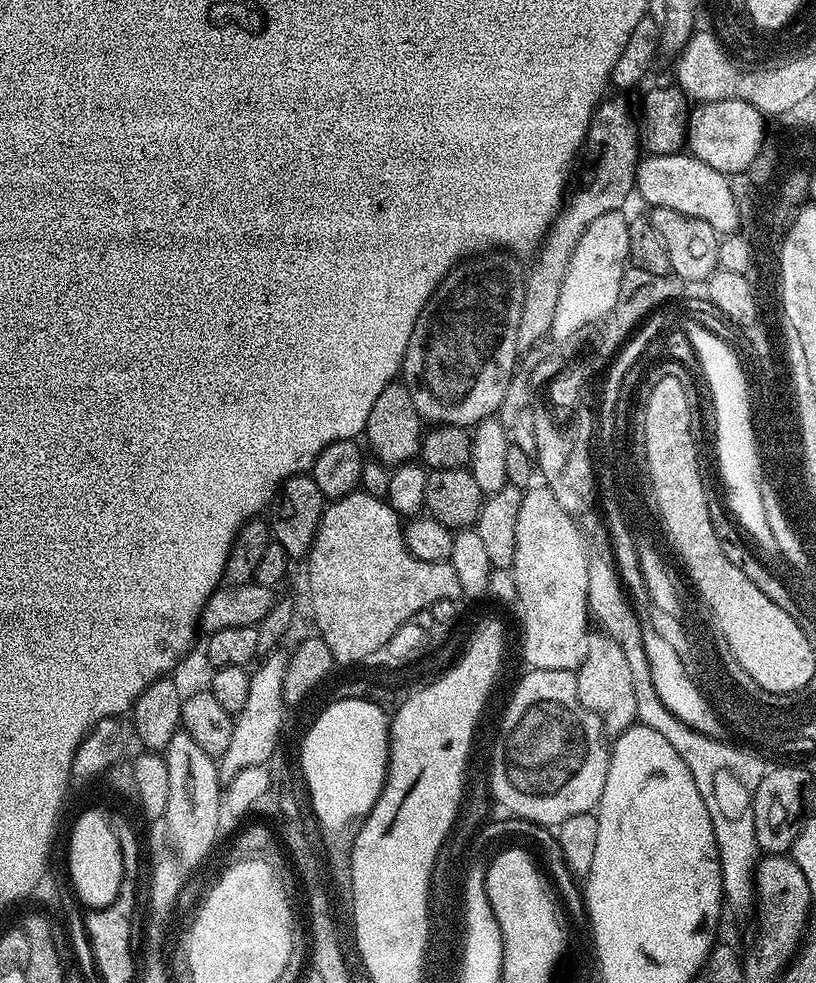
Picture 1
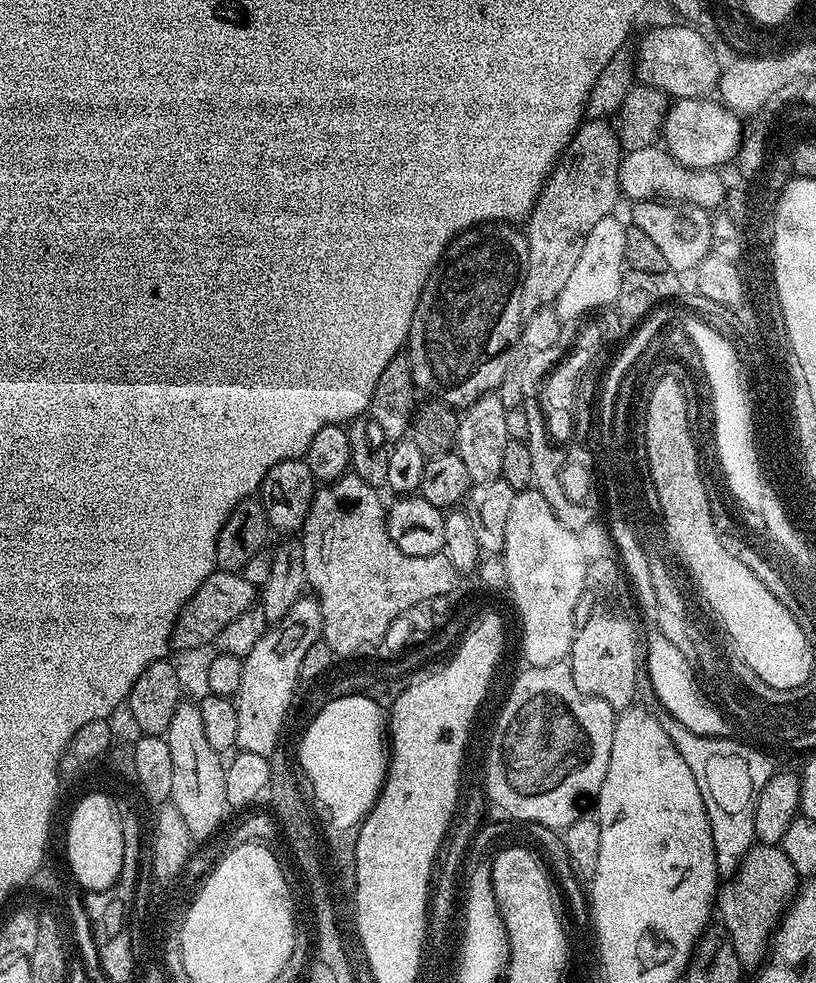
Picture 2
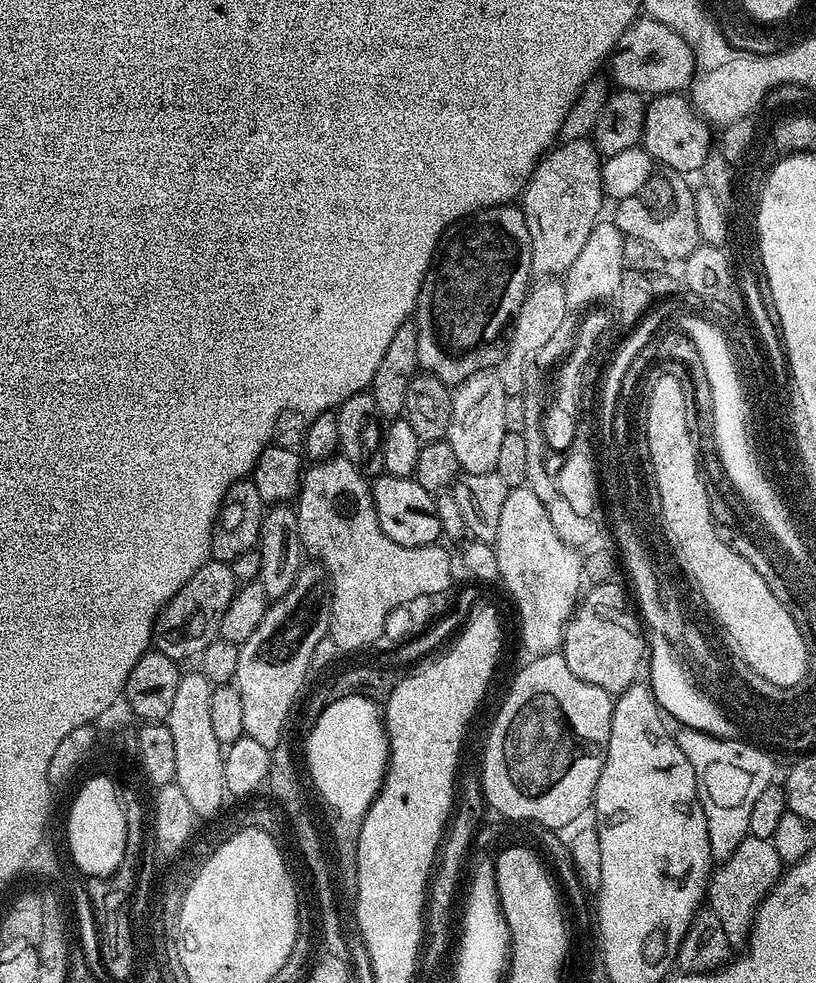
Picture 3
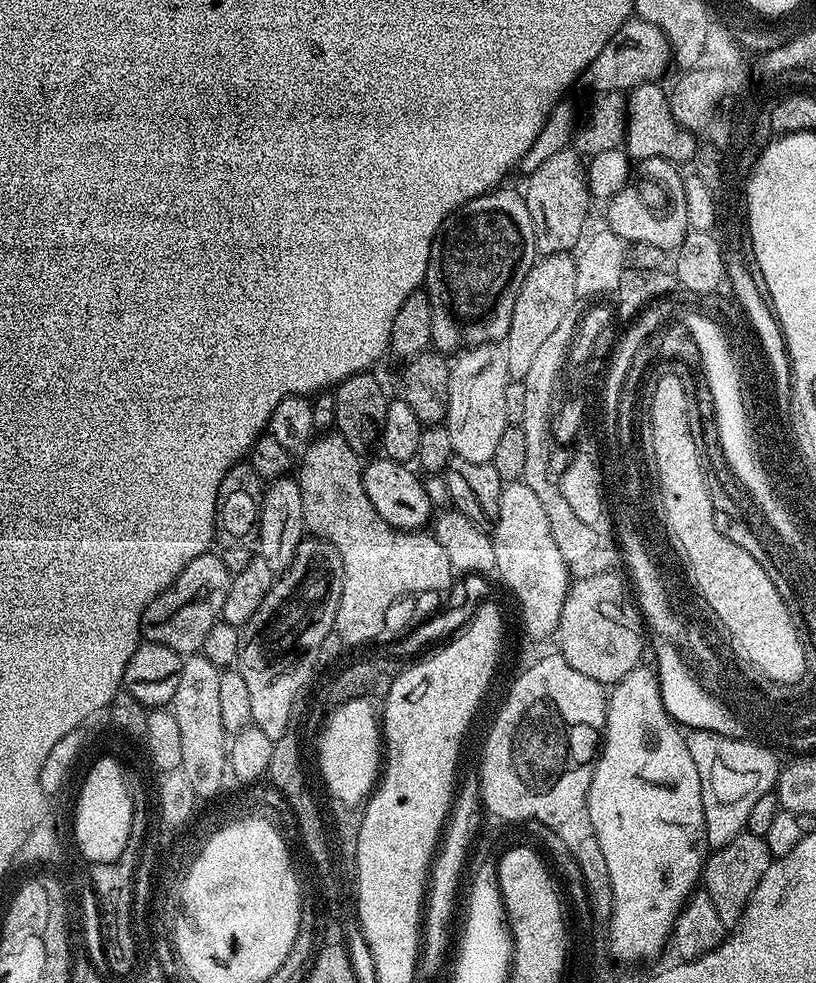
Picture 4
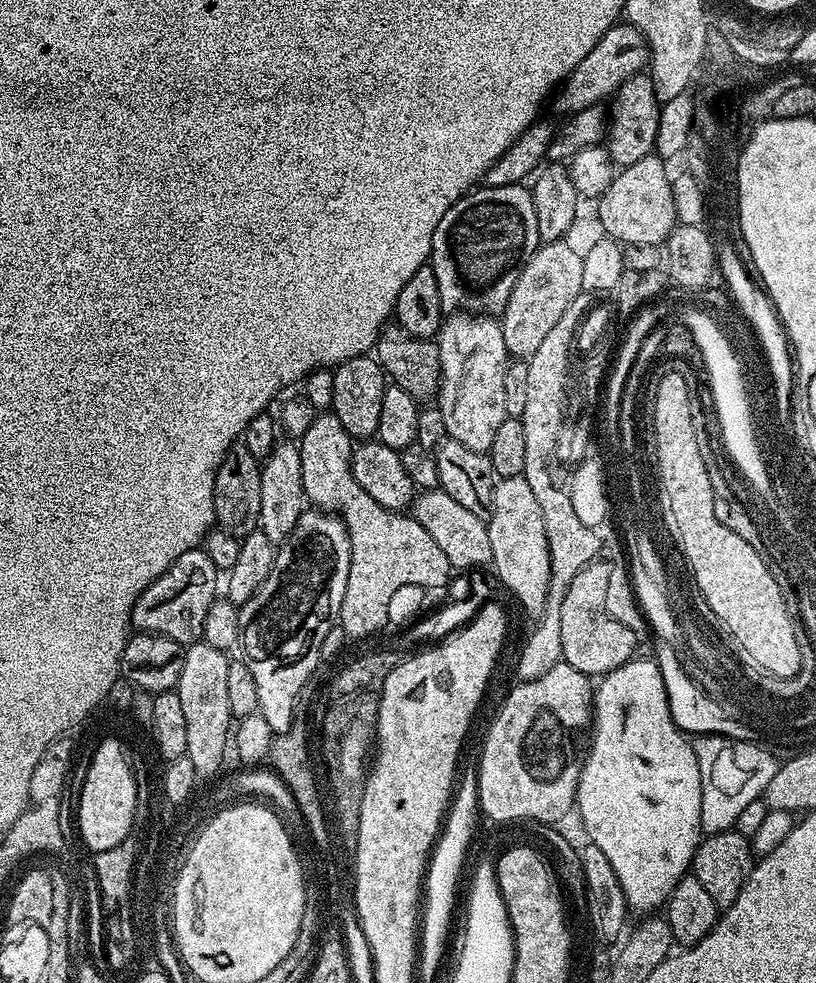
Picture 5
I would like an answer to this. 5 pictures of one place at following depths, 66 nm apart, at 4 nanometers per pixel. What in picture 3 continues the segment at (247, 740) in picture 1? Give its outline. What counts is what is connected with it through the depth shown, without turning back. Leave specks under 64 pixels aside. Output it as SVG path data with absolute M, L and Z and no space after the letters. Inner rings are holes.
M312 562L307 566L301 568L298 578L294 578L294 586L290 586L290 590L286 590L284 596L277 596L269 603L266 614L262 614L262 622L258 622L258 630L254 630L254 634L250 634L250 638L246 638L246 642L239 645L240 653L238 654L238 670L236 671L236 678L234 686L238 690L238 694L242 698L242 726L244 727L244 735L249 736L254 742L260 742L262 746L266 746L270 750L277 747L280 731L280 723L284 724L285 713L291 712L297 704L298 697L301 695L300 687L305 686L308 677L308 668L315 658L315 650L318 642L328 635L328 627L330 626L330 610L332 609L332 594L330 591L330 581L327 572L319 563Z

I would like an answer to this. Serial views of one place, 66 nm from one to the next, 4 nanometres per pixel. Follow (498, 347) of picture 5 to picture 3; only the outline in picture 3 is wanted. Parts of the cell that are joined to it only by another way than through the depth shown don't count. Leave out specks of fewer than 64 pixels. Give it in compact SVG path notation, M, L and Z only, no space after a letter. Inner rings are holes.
M492 370L477 372L476 375L455 385L452 392L447 441L458 457L461 469L470 474L486 474L496 471L498 449L502 438L506 438L506 390L500 377Z

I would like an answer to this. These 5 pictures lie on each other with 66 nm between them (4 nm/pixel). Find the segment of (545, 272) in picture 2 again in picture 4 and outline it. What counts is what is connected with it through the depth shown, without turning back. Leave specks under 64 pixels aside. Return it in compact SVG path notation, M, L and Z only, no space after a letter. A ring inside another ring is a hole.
M571 147L546 158L538 170L527 173L528 185L522 188L526 210L530 210L530 222L534 222L534 242L541 257L571 253L572 247L584 232L588 220L590 193L586 164L582 156Z

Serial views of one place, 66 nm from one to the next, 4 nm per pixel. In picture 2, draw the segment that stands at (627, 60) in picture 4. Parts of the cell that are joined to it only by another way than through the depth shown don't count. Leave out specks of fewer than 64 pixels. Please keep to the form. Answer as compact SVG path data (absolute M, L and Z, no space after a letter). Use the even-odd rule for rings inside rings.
M673 22L665 28L652 28L634 52L634 76L647 87L656 87L677 100L708 98L717 91L721 61L712 57L710 40L696 28ZM637 76L637 77L636 77Z

